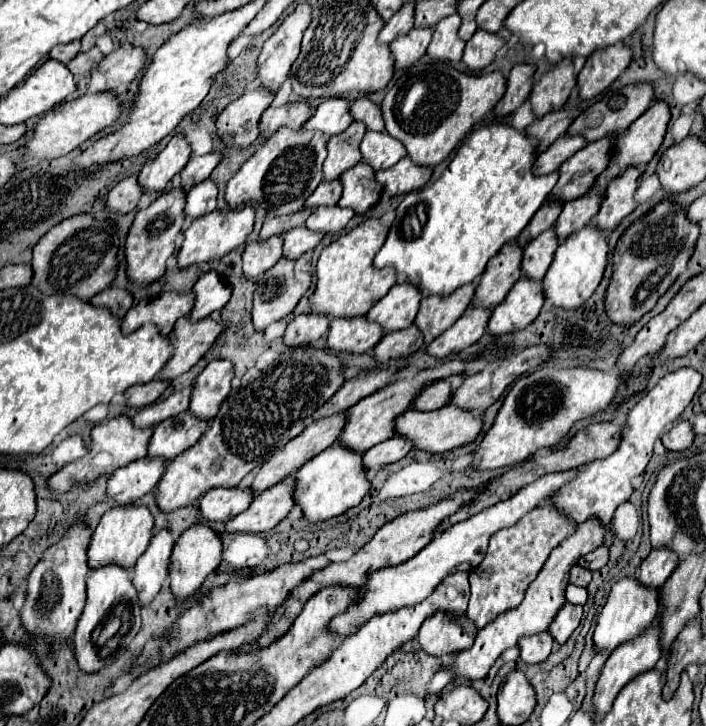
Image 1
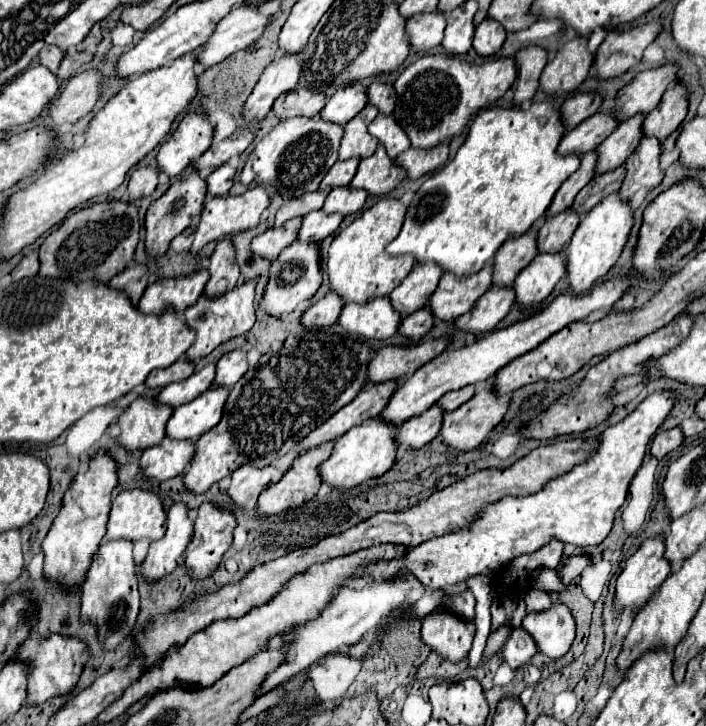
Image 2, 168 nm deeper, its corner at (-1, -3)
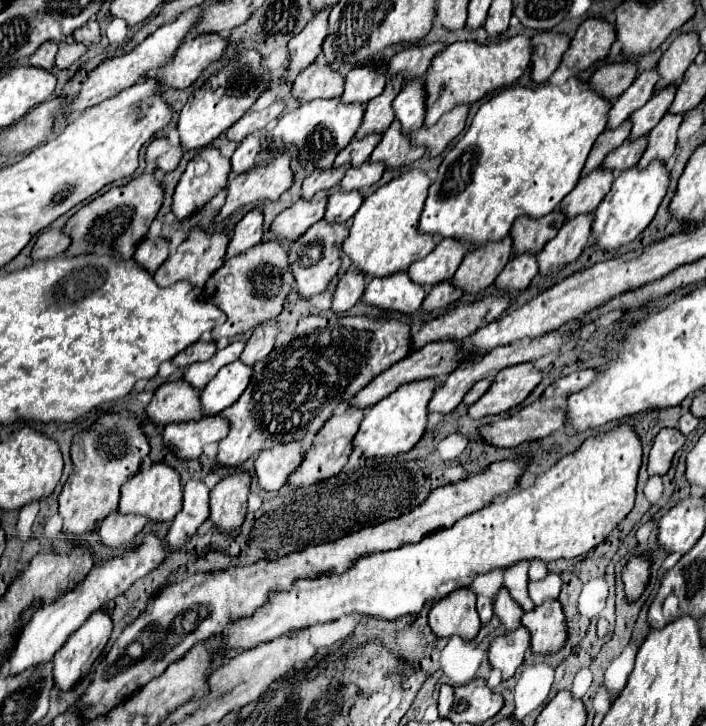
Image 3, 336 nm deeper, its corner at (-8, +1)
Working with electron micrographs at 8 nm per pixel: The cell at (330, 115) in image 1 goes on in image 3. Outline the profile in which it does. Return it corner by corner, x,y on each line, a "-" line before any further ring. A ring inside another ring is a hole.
379,66
353,68
345,78
347,82
345,82
345,92
343,92
341,100
367,104
369,100
373,100
375,96
379,96
383,92
387,78
389,78
387,70
383,70

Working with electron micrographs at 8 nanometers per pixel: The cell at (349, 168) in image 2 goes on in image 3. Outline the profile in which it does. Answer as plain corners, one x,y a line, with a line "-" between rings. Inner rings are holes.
379,132
367,134
367,136
363,136
363,138
353,138
353,140
337,154
335,166
341,166
341,164
345,164
345,162
349,162
351,166
363,164
363,162
371,156
371,152
373,152
373,148
379,144
379,140
381,140
381,134
379,134

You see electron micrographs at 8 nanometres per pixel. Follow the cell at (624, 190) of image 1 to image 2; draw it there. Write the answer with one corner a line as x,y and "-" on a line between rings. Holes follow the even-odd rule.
642,138
638,148
624,164
626,178
618,192
622,200
630,200
640,188
654,190
660,184
662,172
658,168
658,156
660,156
660,142
656,138

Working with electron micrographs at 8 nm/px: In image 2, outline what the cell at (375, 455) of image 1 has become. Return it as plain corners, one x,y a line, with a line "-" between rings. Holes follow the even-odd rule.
432,406
426,412
422,412
420,416
414,416
410,420
406,420
396,432
396,444
398,446
408,446
408,448
426,446
432,438
438,436
442,414
444,412
438,406

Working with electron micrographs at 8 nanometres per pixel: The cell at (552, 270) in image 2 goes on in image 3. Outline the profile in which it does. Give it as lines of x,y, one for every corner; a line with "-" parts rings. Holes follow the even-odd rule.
595,212
579,214
571,220
567,220
555,238
551,238
543,250
537,254
539,272
551,274
559,272
565,264
579,258
583,246
587,244
587,238
591,234
591,224
595,220

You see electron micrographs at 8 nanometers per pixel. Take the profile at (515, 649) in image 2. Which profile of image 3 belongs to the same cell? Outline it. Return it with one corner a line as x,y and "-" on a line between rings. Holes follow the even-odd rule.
523,626
491,640
487,660
493,668
501,670
503,680
511,678
515,674
515,670
523,664
525,652
529,650
527,644
529,644
527,628
523,628

